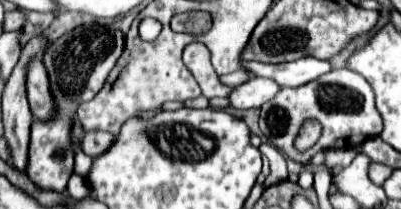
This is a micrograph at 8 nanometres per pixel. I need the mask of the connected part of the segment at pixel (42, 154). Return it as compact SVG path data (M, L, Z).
M105 25L77 27L59 39L51 41L43 51L43 65L49 73L51 97L55 103L55 115L51 121L33 121L29 143L29 179L43 189L65 191L67 181L73 175L73 141L71 127L77 113L77 105L91 101L103 87L109 71L115 67L123 49L123 33L119 29L107 31Z

